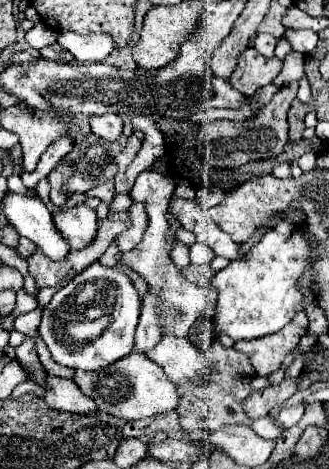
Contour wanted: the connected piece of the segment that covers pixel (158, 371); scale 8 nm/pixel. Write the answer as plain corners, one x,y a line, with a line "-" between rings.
132,351
130,355
122,357
120,361
106,365
98,371
82,371
74,369
74,383
80,387
80,391
90,397
98,411
122,417
122,419
144,419
158,413
166,413
170,409
176,409
178,395
174,383
164,375
164,369
150,361
146,355

